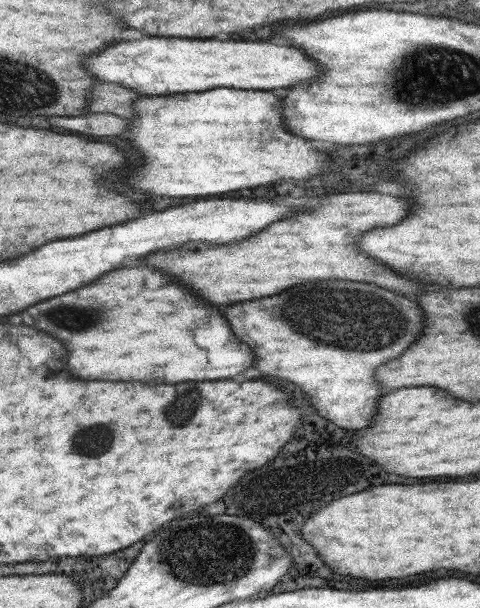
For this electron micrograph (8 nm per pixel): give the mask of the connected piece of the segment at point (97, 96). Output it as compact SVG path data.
M100 81L91 88L91 104L89 111L93 113L109 113L124 119L133 118L133 102L143 98L129 88L117 83Z

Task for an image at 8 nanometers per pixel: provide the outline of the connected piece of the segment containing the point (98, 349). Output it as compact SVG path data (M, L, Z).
M145 264L125 267L117 272L105 272L105 276L95 280L95 284L91 282L89 288L81 288L77 292L69 292L65 296L41 302L33 308L27 308L21 316L27 326L57 336L65 344L65 348L69 348L69 366L79 378L111 382L143 380L149 384L157 384L159 376L163 376L165 384L177 384L187 380L231 378L239 374L239 370L243 372L253 364L253 352L245 344L239 346L239 340L233 336L229 324L225 324L227 320L219 310L211 308L205 302L199 302L181 284L177 284L175 290L175 282L169 276Z

